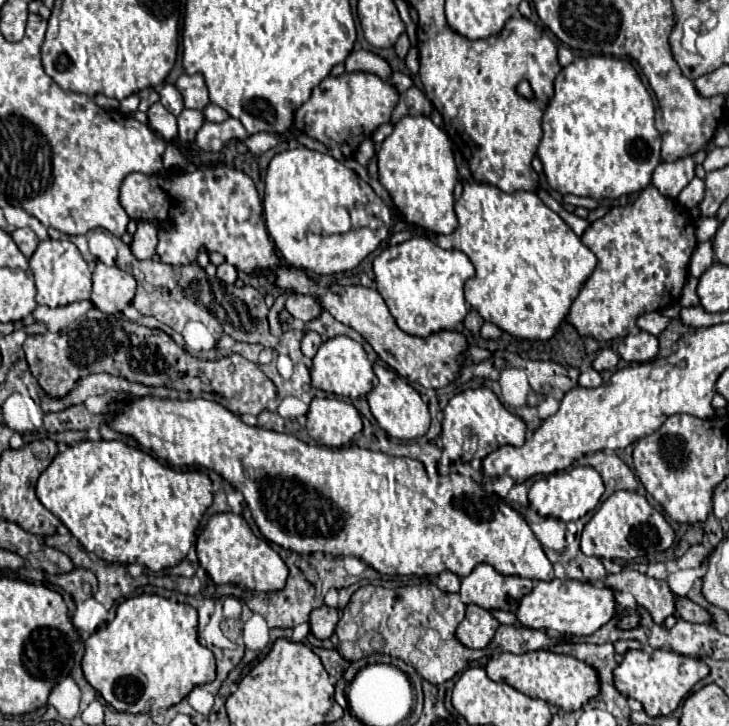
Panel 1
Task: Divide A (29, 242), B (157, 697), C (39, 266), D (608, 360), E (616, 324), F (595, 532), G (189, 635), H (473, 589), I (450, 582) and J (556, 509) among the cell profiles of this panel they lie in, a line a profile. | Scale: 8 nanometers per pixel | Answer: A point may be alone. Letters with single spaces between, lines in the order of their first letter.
A
B G
C
D
E
F
H
I
J

